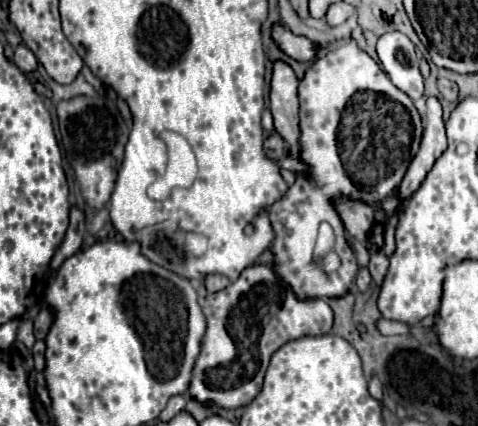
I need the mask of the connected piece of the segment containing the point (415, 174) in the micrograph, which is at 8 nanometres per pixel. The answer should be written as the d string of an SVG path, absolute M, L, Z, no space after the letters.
M438 98L426 100L426 126L422 132L420 150L410 162L402 184L400 184L400 198L408 200L422 184L438 156L446 150L446 134L444 134L444 120L442 120L442 104Z

